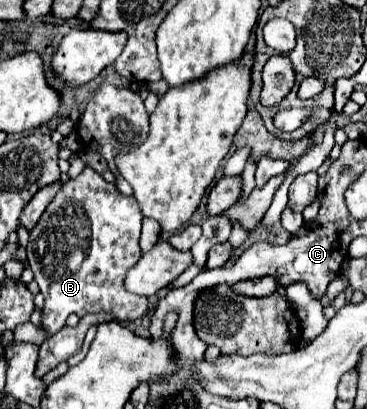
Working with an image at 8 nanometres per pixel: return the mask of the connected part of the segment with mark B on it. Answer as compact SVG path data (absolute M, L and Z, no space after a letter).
M85 169L77 179L63 183L59 195L41 215L39 223L29 235L29 267L35 273L35 281L45 297L43 307L43 329L51 335L59 331L71 313L83 317L87 313L109 313L115 321L135 321L147 311L147 297L135 295L125 289L125 275L141 259L139 233L141 233L141 211L133 197L123 197L113 183L107 183L97 171Z

